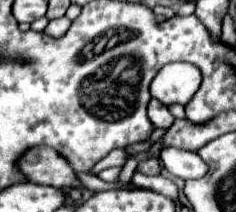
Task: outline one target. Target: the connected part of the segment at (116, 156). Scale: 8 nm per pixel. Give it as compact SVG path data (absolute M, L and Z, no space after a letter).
M123 148L112 150L107 156L105 156L100 162L97 162L88 172L90 175L98 175L102 170L109 167L123 167L126 163L127 155Z

